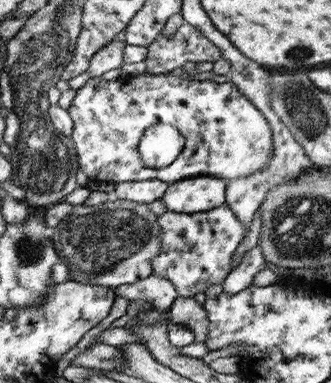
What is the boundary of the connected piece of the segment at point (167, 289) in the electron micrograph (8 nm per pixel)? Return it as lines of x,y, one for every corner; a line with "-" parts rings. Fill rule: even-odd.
154,273
136,283
118,287
116,295
120,304
140,299
152,301
154,307
161,312
169,312
172,303
179,296
175,285
167,277
160,277

